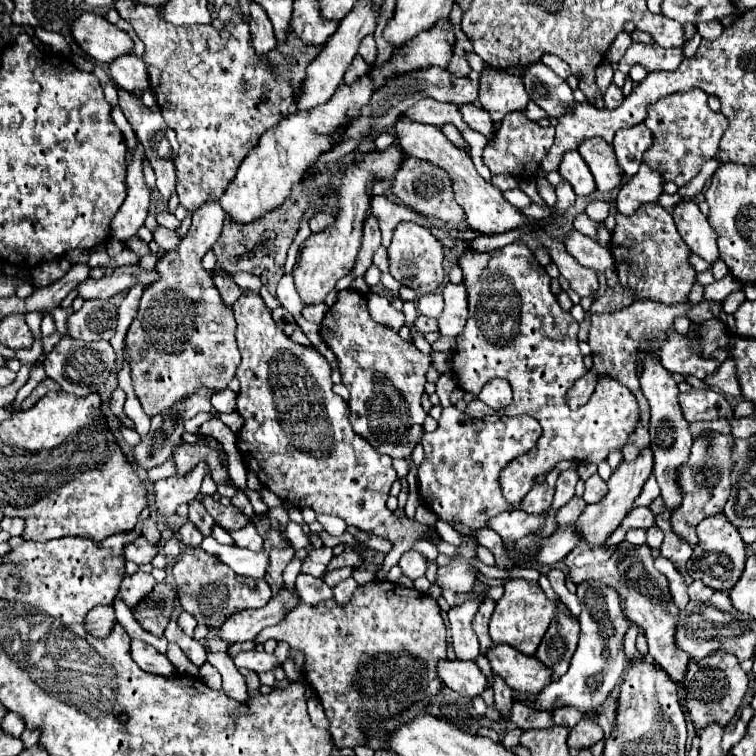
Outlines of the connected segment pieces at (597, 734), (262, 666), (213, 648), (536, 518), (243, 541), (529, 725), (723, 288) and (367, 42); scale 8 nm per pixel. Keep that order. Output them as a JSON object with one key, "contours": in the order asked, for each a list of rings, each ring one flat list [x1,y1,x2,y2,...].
{"contours":[[[581,719,571,729,571,733,567,737,567,745,569,745,569,749,581,751,581,749,589,749,591,745,595,745,601,739,603,739,603,729,593,719]],[[241,651,233,657,233,663,237,665,237,669,251,669,255,673,273,671,275,667,279,667,275,655,269,655,265,651]],[[209,629,205,641,207,641,209,653,227,653,231,647,231,643,221,643,221,639,217,639,217,629]],[[513,509,513,511,505,511,497,515,495,519,491,519,489,527,497,531,503,539,521,539,527,533,537,531,537,527,545,523,545,515,547,511,541,515,529,515,523,509]],[[249,521,249,523,247,523,243,529,239,529,239,531,233,531,231,537,233,537,233,541,235,541,237,545,241,545,241,547,247,547,247,549,253,549,253,551,259,551,259,549,261,549,261,535,257,533,253,521]],[[515,701,511,711,509,711,509,719,519,727,519,729,549,729,553,727,553,717,551,713,545,711,533,711,531,707,527,707,521,701]],[[727,273,723,279,719,279,719,281,711,283,711,285,705,285,705,299,723,301,723,299,725,299,731,291,735,291,735,289,741,289,741,285,737,283,737,279,733,279,733,277]],[[367,35,367,37,361,41,361,45,359,45,359,53,361,53,361,57,363,57,369,65,375,61,377,49,375,49,375,39,373,39,373,35]]]}

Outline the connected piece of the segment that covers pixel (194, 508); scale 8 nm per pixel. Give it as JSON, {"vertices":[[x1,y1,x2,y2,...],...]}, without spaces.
{"vertices":[[197,499,189,501,189,521,193,521,203,535,211,535,211,527,213,527,215,521,213,521,213,517,205,511,205,507,201,505,201,501,197,501]]}

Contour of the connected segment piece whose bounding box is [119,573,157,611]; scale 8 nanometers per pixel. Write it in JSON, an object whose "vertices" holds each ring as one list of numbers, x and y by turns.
{"vertices":[[133,575,133,577,125,577,121,581,119,587,119,599,125,601,125,605,133,611,133,607,137,607,137,603,141,603,141,599,145,599,145,595,149,595,149,591,153,591,155,587,155,579,153,575]]}

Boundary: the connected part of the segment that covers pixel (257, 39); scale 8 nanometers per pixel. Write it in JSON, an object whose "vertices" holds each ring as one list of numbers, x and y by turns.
{"vertices":[[249,1,249,15,251,15,251,41,253,41,253,47,255,51,261,55,261,53,267,53,269,49,277,47,277,39,273,35,273,27,269,23,269,17,265,15,263,7,257,7,257,3]]}

